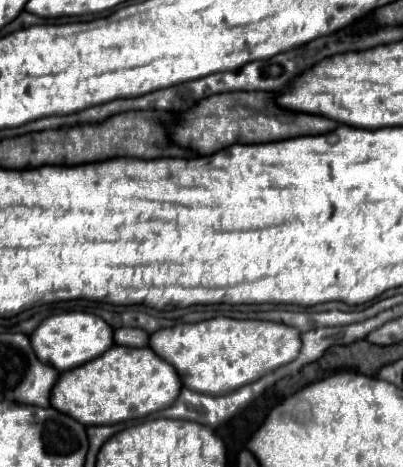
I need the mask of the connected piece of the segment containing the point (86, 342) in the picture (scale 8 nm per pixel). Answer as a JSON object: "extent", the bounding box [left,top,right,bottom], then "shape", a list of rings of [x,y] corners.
{"extent":[29,312,113,372],"shape":[[[65,312],[65,314],[53,314],[45,318],[37,330],[29,336],[31,346],[37,354],[37,358],[61,372],[79,368],[101,354],[105,354],[113,344],[113,328],[99,318],[97,314],[91,312]]]}

